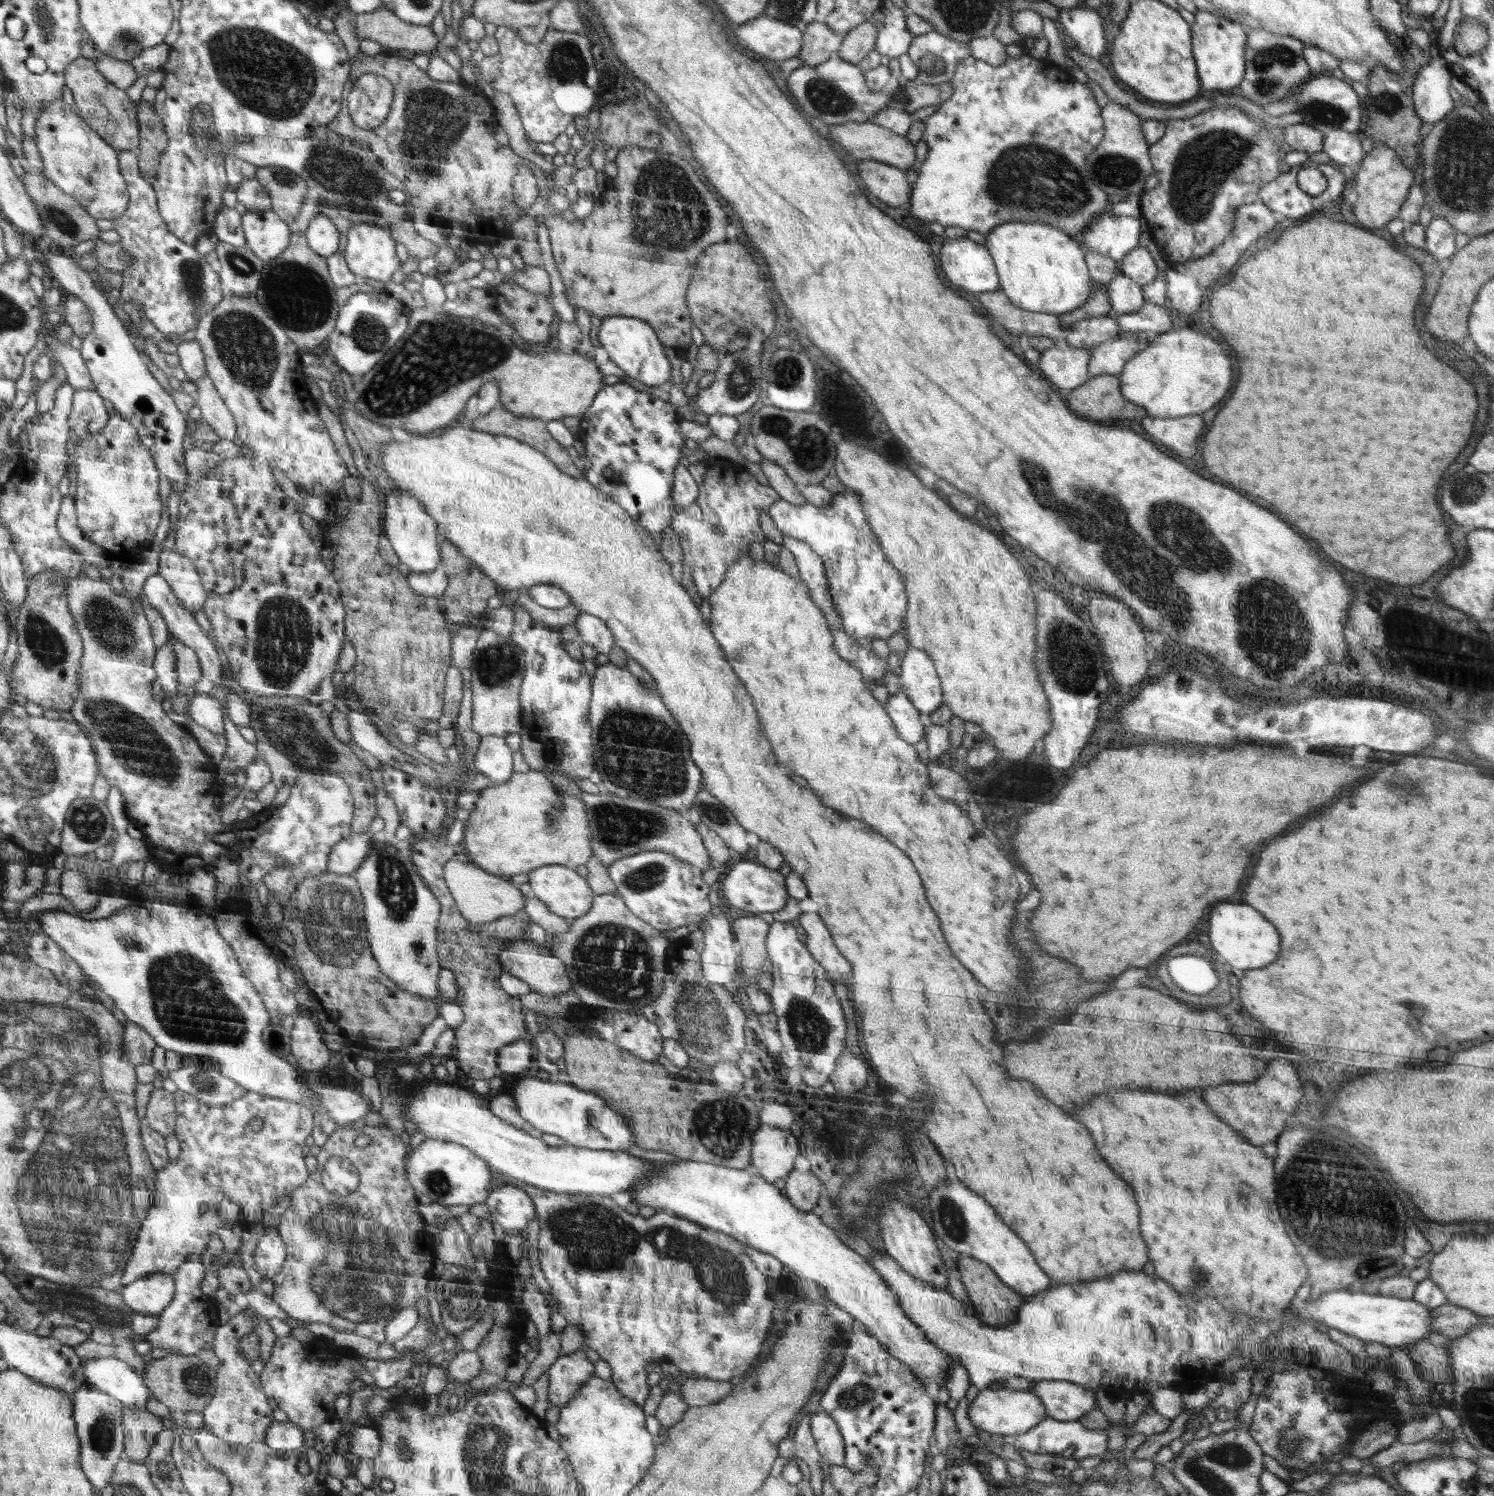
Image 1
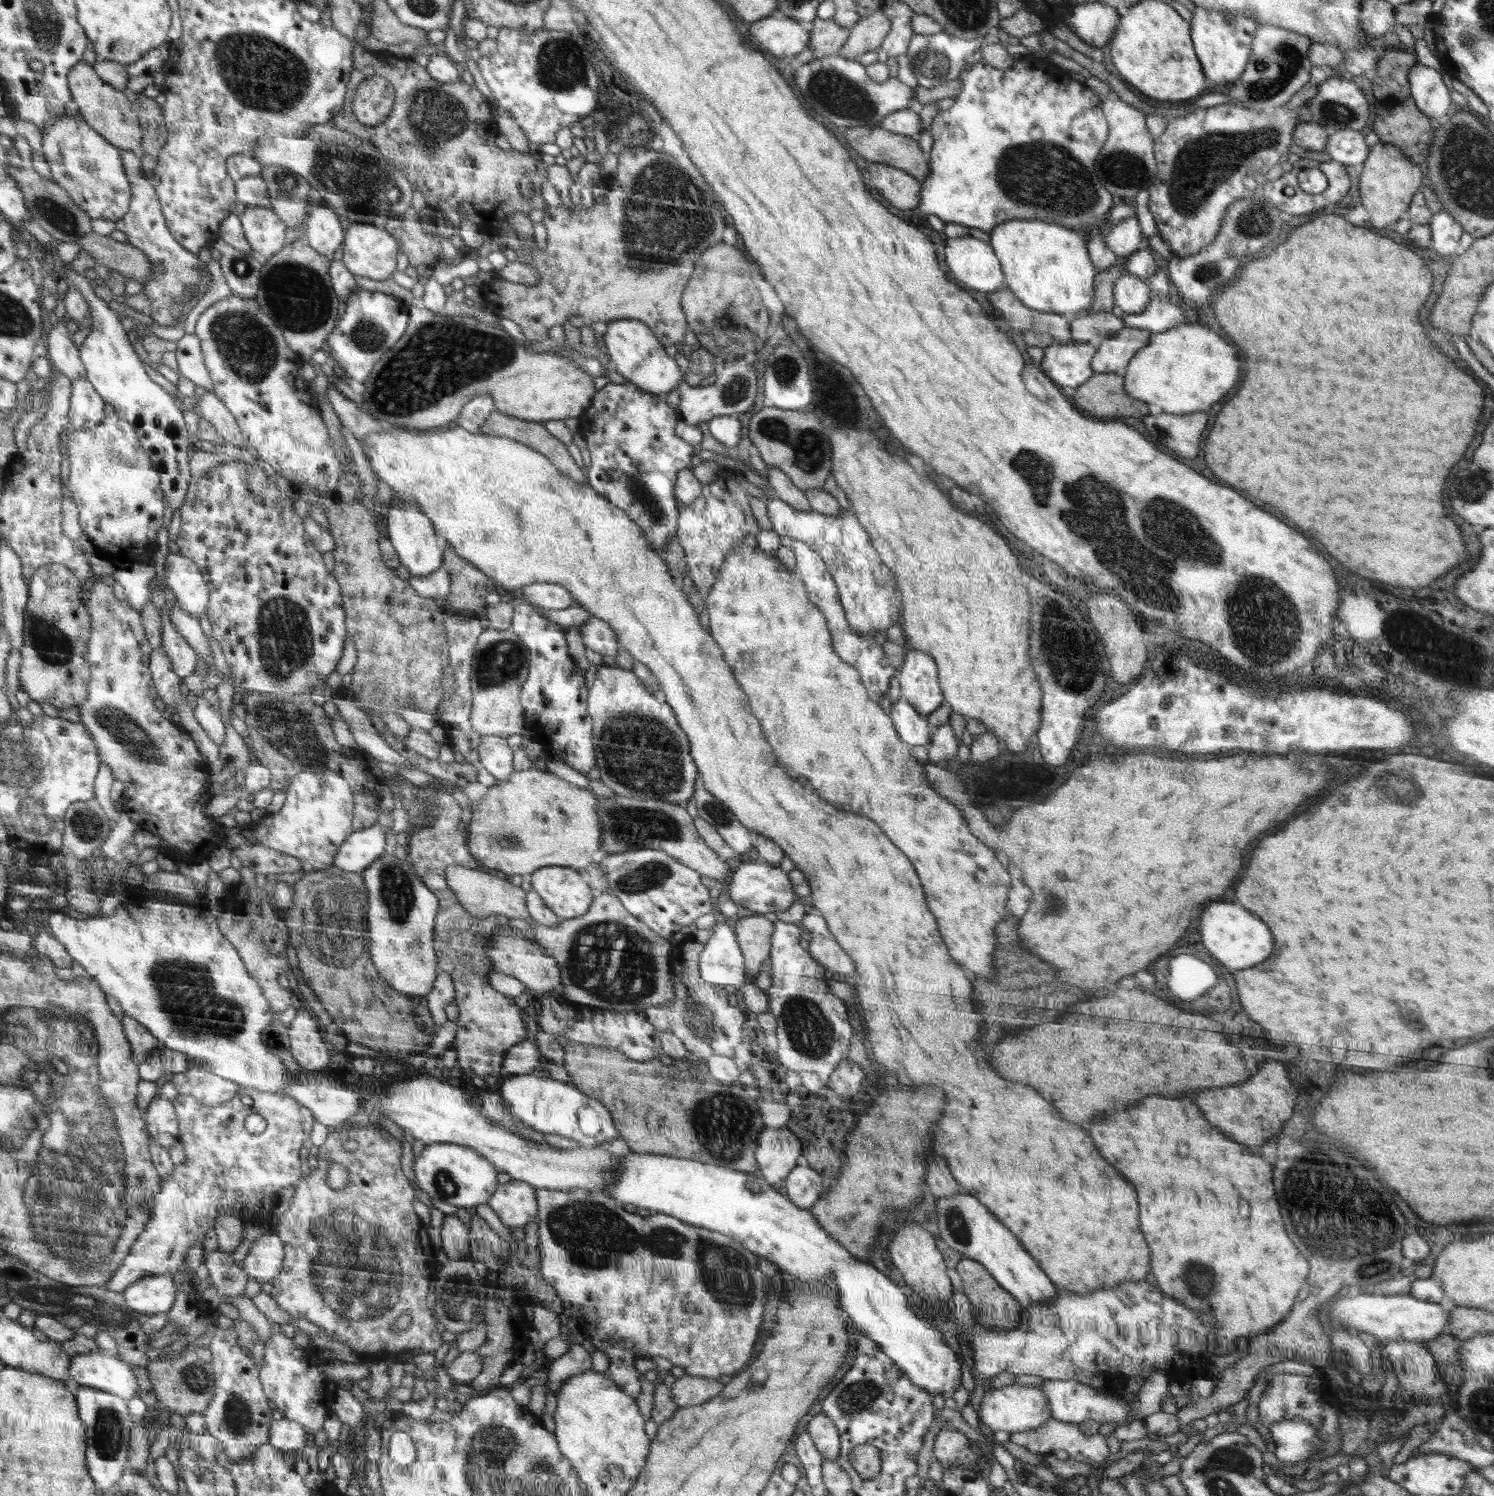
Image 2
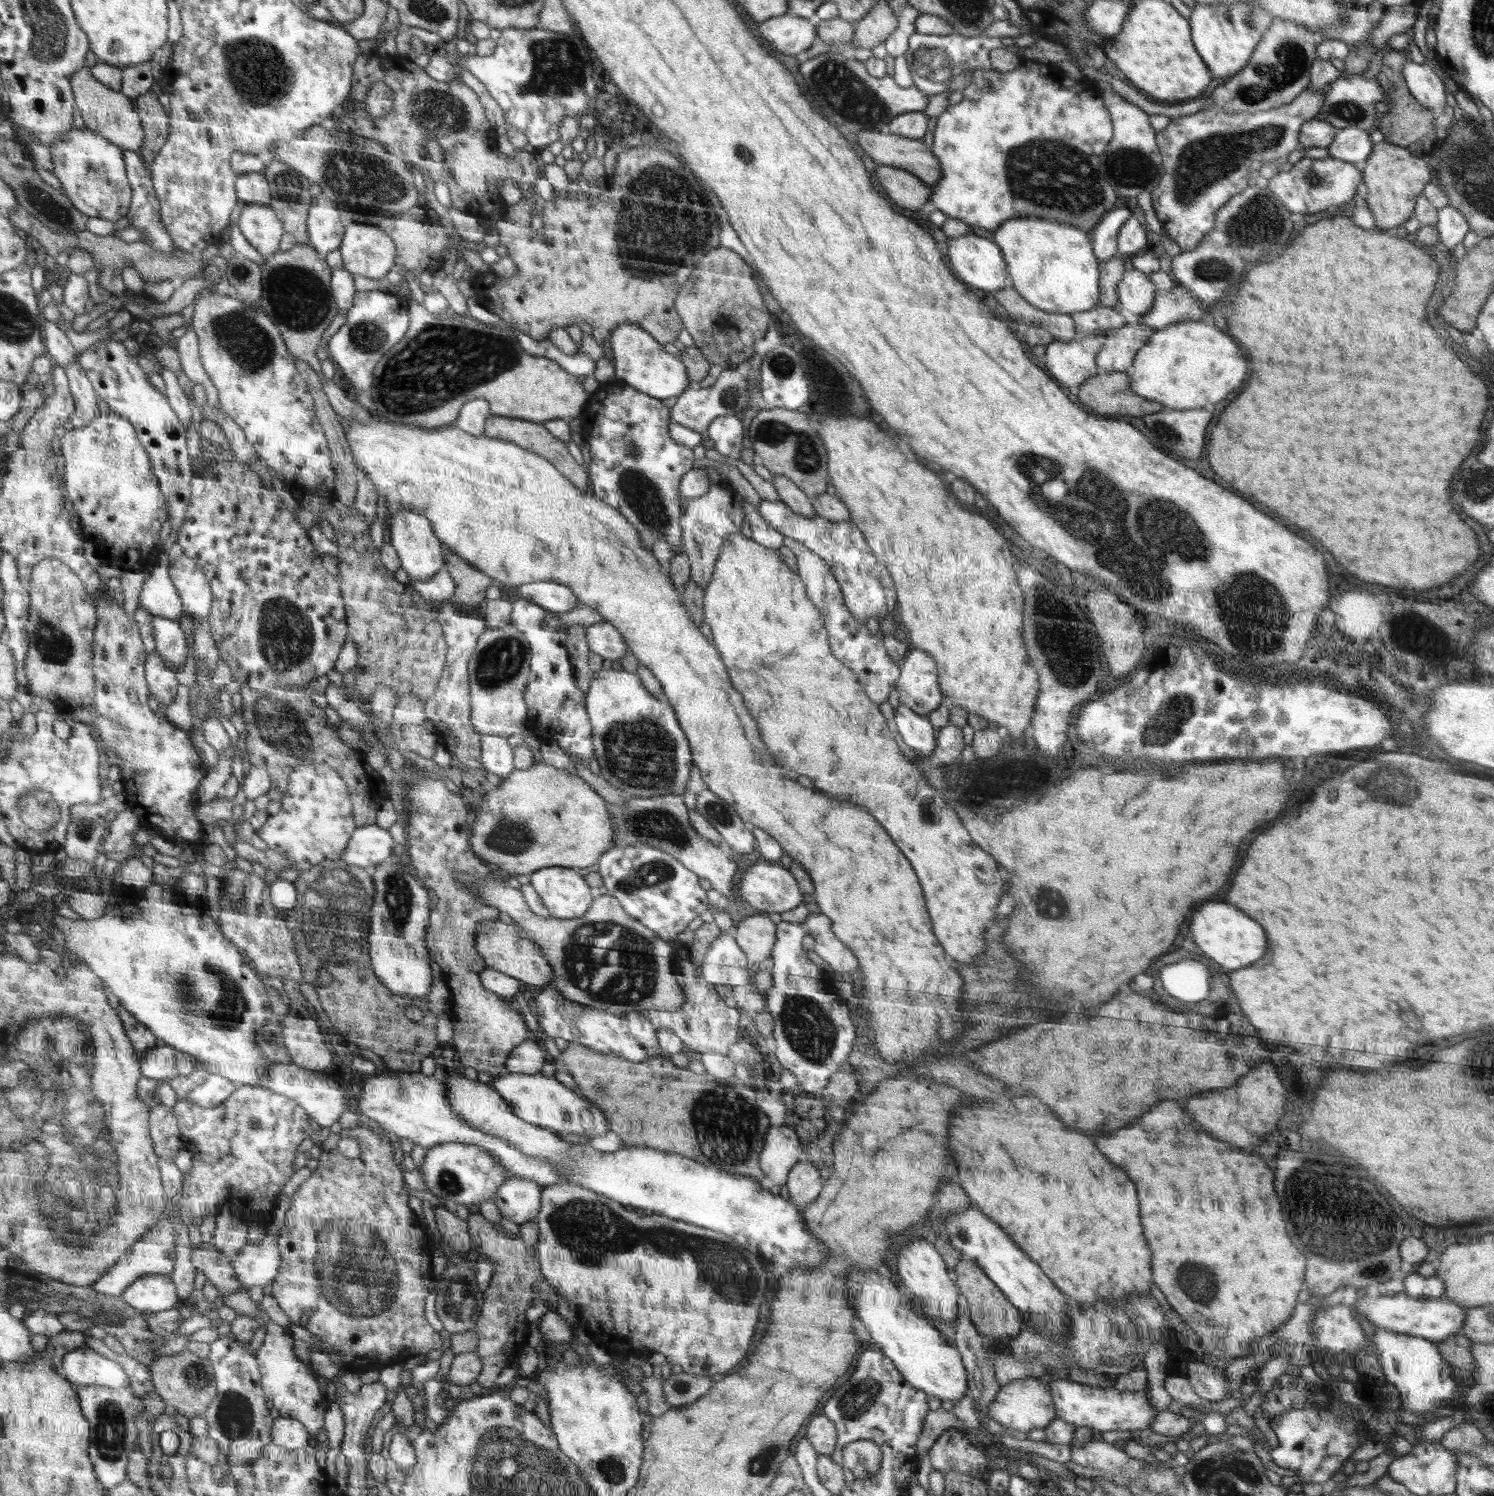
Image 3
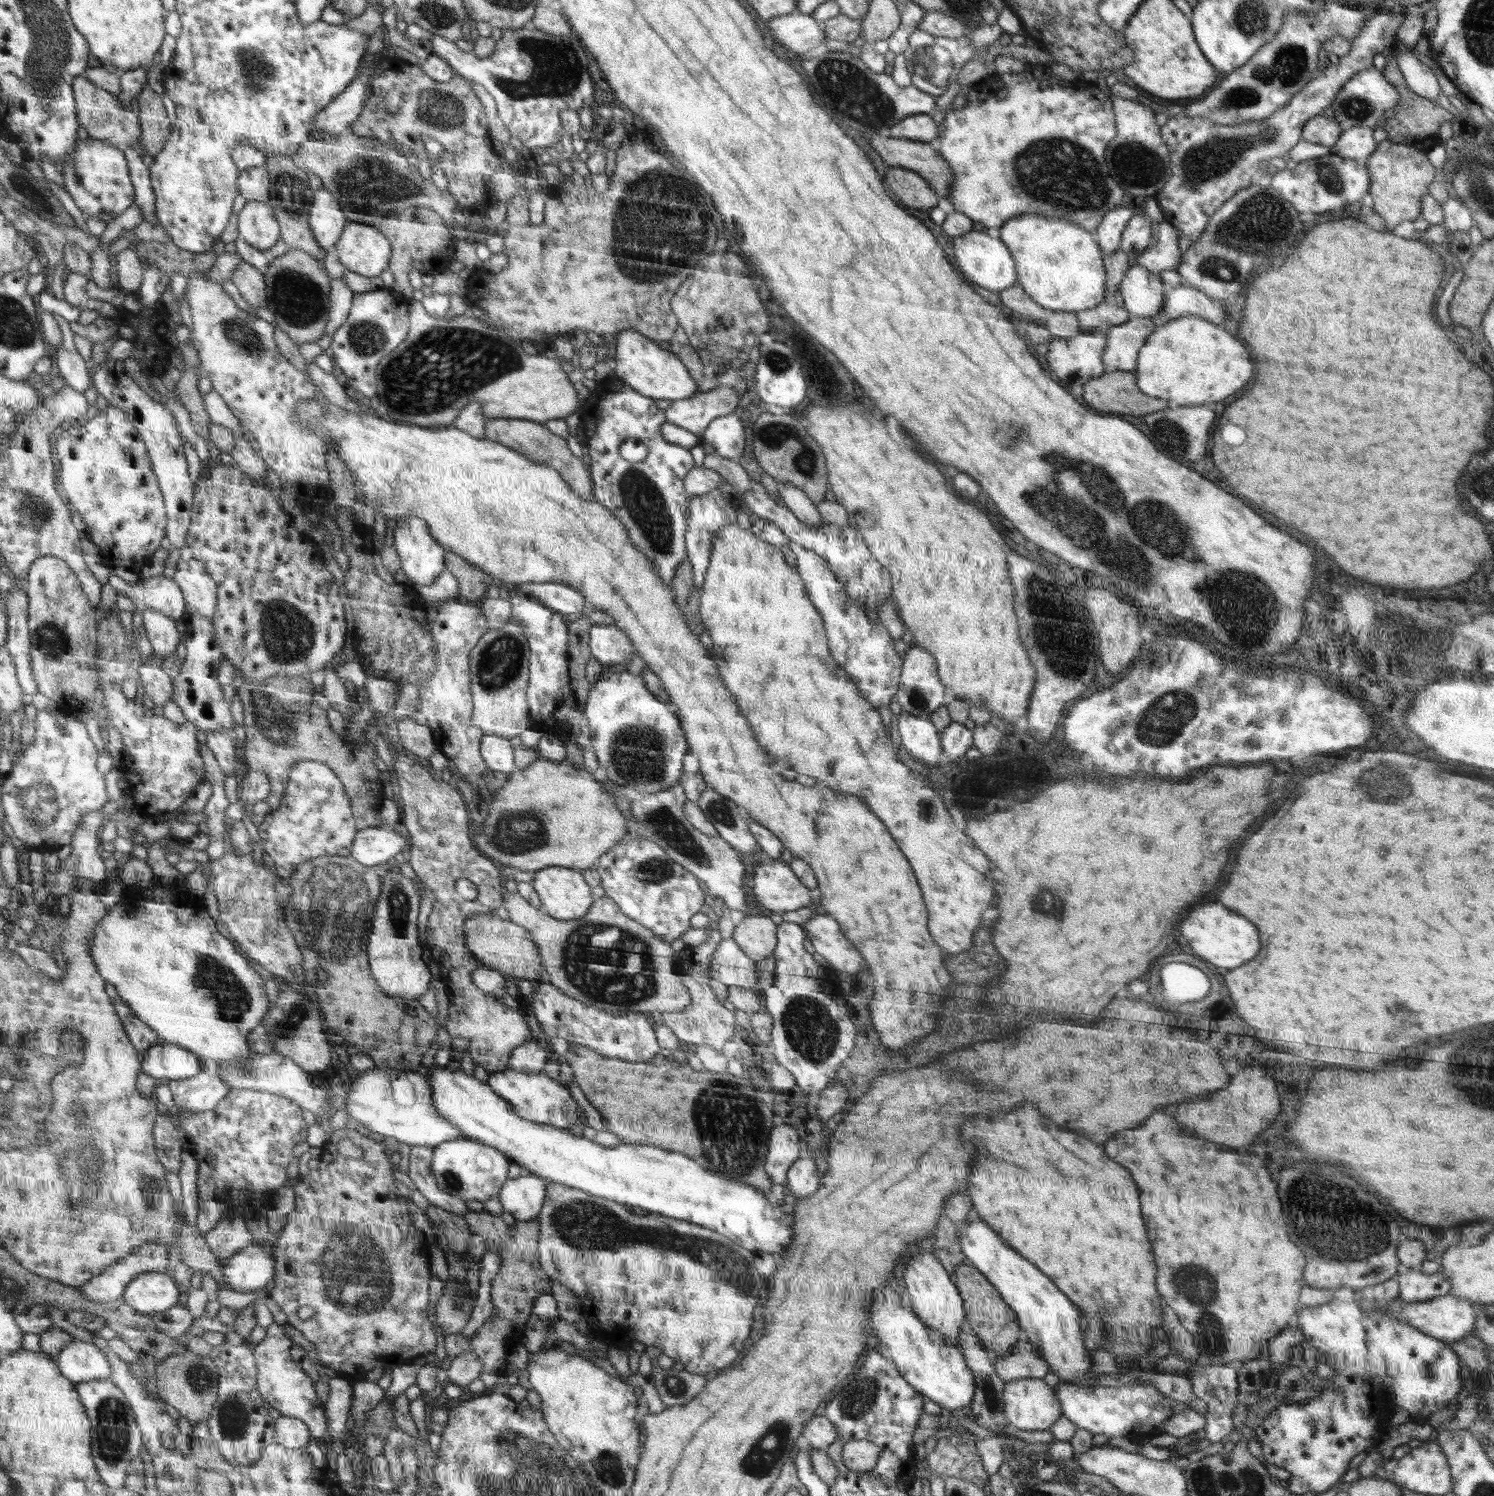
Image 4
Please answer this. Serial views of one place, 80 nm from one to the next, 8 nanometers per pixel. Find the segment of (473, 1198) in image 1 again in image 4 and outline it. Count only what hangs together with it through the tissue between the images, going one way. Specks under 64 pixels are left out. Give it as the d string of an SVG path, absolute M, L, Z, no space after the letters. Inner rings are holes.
M464 1138L450 1140L433 1147L431 1174L438 1187L460 1200L478 1200L485 1203L488 1199L498 1197L508 1178L511 1162L504 1153L490 1145L474 1139Z

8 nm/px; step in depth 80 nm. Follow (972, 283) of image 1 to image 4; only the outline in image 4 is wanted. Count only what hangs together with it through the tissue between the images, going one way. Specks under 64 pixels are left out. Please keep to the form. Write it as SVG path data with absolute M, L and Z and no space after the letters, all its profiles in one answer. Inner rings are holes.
M990 229L970 231L966 234L953 237L953 258L958 264L959 271L971 282L988 290L1006 290L1016 285L1016 267L1014 259L1001 237Z

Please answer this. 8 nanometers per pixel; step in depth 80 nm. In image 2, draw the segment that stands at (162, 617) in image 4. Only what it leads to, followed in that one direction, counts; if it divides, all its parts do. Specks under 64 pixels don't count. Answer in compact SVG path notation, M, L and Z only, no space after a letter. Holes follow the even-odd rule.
M163 616L164 622L164 650L168 652L174 670L183 679L192 676L196 668L196 652L193 647L186 642L186 637L176 629L170 616Z

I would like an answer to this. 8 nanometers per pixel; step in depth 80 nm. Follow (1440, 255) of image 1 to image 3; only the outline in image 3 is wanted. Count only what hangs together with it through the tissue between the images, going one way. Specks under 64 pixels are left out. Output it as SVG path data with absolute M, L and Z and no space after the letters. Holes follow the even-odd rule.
M1451 204L1439 208L1434 225L1438 230L1439 246L1445 251L1455 254L1455 251L1461 247L1464 235L1469 230L1467 222L1464 213L1456 210Z

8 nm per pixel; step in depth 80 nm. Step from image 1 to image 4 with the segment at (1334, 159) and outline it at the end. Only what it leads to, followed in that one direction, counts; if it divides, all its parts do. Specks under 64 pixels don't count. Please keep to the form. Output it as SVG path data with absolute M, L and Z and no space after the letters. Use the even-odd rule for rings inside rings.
M1352 127L1342 131L1338 140L1329 147L1331 154L1353 158L1354 160L1366 160L1377 147L1373 137L1374 128Z

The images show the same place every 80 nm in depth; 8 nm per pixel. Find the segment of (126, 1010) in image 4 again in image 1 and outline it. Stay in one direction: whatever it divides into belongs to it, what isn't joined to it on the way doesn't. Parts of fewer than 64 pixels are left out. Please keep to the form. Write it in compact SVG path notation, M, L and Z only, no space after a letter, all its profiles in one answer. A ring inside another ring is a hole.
M127 1020L126 1026L128 1060L132 1061L136 1066L152 1064L154 1050L159 1046L154 1036L150 1035L148 1030L136 1022Z

